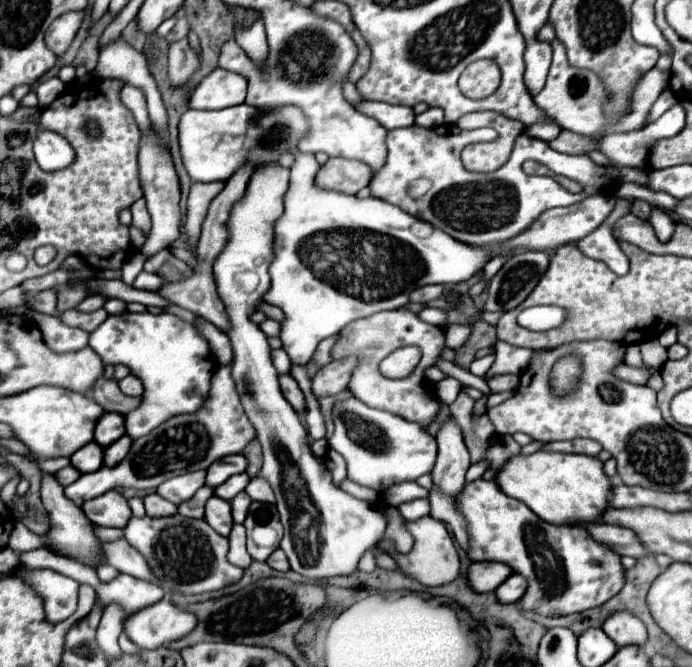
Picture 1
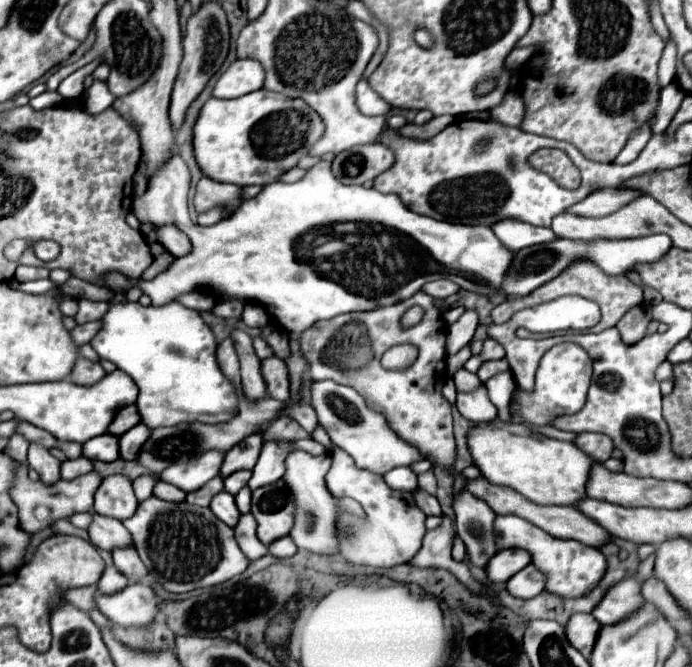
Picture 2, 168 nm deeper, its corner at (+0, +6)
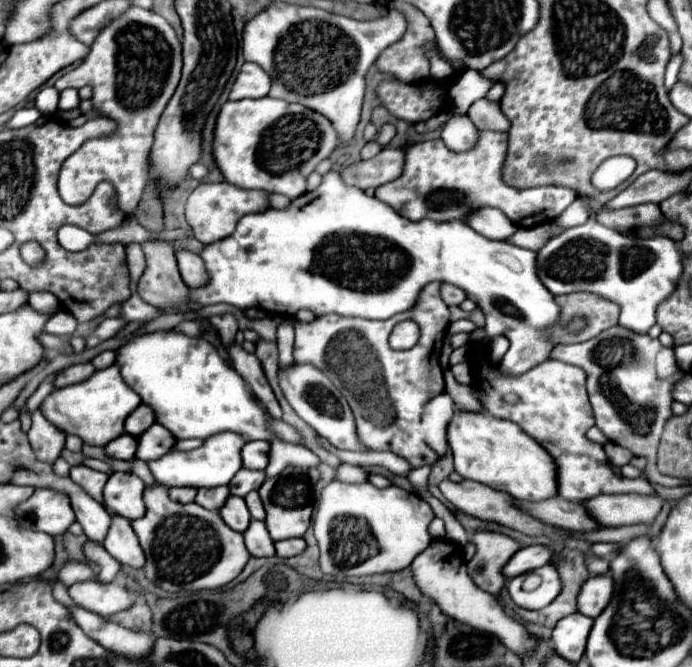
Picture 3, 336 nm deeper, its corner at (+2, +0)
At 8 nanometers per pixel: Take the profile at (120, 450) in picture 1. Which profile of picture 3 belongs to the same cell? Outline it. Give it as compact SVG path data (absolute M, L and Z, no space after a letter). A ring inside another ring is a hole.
M154 423L138 437L138 447L136 447L134 457L142 459L142 461L160 459L162 455L166 455L172 449L174 443L176 443L176 439L172 437L172 433L166 431L162 425Z

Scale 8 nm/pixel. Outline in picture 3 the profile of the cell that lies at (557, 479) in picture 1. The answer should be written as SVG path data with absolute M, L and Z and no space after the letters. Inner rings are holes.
M454 407L454 417L448 425L448 443L454 453L454 467L464 479L472 479L506 491L520 501L544 501L558 495L556 463L532 437L524 435L512 421L502 421L484 413L466 413Z

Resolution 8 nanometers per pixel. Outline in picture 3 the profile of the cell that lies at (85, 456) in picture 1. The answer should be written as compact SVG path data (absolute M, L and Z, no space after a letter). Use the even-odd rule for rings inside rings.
M120 435L116 441L110 441L106 447L104 447L106 455L112 457L112 459L122 459L122 461L128 461L134 457L134 451L136 451L136 437L132 435Z

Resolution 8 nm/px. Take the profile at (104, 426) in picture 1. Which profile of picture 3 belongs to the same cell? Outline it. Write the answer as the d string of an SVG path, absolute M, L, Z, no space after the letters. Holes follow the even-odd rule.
M140 405L140 407L136 407L136 409L128 415L128 419L126 419L126 423L124 423L124 433L138 437L138 435L140 435L142 431L146 431L152 423L154 423L154 413L152 413L152 409L150 409L148 405Z

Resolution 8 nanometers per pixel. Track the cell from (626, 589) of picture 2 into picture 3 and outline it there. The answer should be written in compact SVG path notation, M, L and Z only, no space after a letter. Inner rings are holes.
M600 575L592 577L582 585L582 591L578 595L578 611L586 617L596 619L604 607L608 607L612 599L612 577Z

